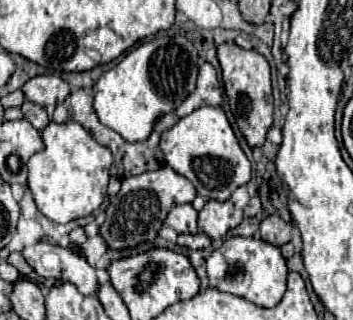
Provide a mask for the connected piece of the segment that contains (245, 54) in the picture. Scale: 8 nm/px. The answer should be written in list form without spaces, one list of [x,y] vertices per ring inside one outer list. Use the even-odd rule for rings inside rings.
[[[222,43],[218,45],[218,61],[222,67],[222,81],[224,91],[228,95],[230,111],[234,113],[234,119],[246,137],[250,147],[264,145],[266,131],[272,125],[272,87],[270,87],[270,65],[268,61],[254,49],[242,49],[236,43]]]

